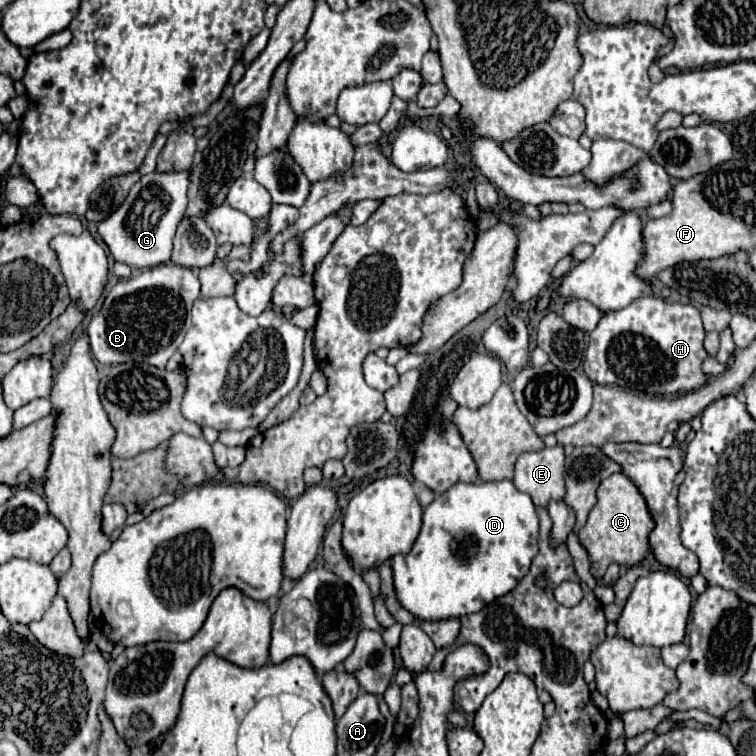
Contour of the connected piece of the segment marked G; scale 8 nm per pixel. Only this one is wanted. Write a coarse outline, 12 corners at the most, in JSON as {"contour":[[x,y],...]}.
{"contour":[[189,170],[145,174],[99,222],[117,262],[171,258]]}

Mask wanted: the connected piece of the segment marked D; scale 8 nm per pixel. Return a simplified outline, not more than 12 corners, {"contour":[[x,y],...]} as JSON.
{"contour":[[511,480],[457,482],[393,556],[425,620],[479,612],[529,572],[539,522]]}

